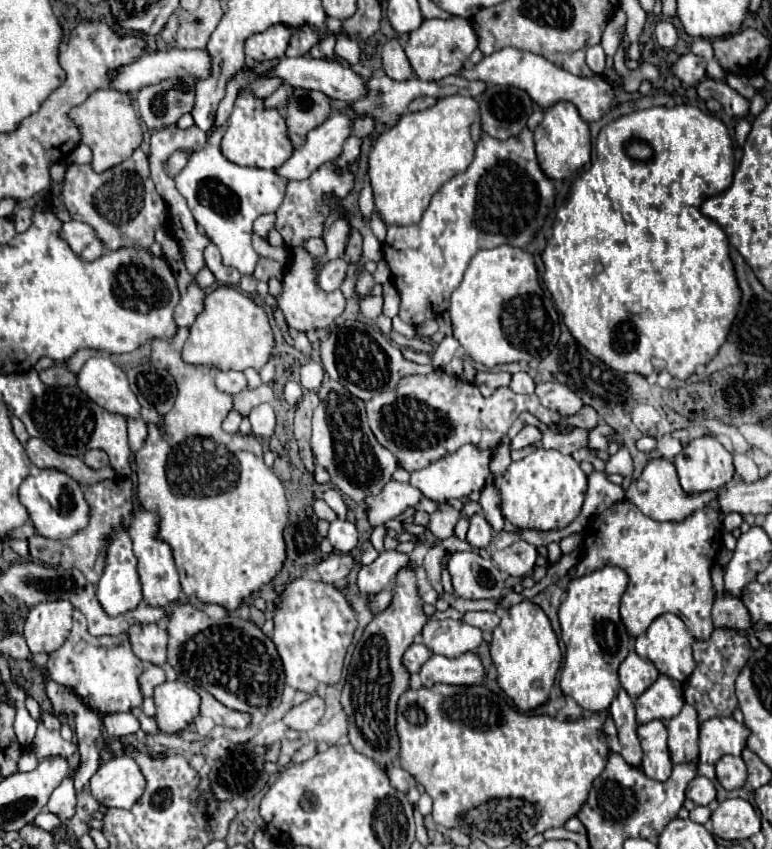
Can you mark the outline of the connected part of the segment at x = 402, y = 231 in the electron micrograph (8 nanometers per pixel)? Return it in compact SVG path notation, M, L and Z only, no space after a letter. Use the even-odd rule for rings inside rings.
M529 128L505 142L483 134L469 168L451 178L431 198L423 218L417 224L389 226L387 230L383 258L389 262L393 282L401 294L399 318L419 326L445 312L451 292L459 286L477 250L501 244L527 246L549 216L553 202L555 186L537 166L533 132Z

